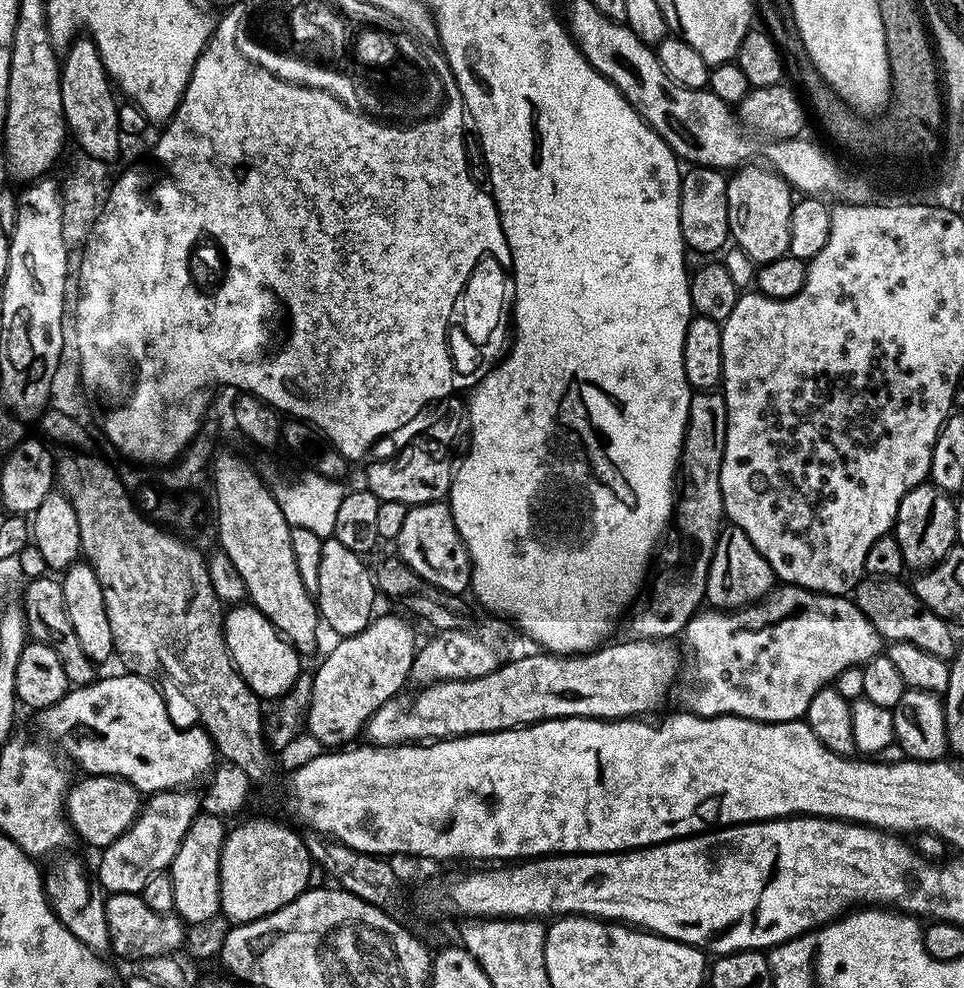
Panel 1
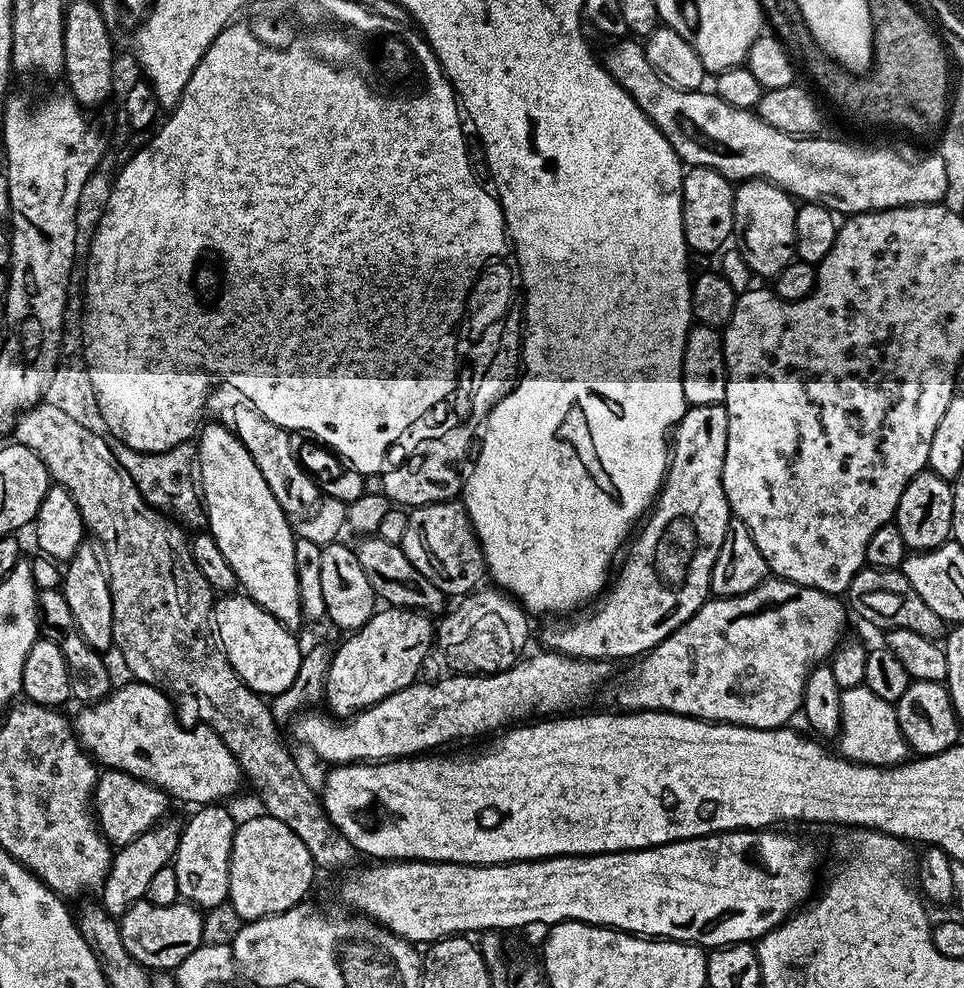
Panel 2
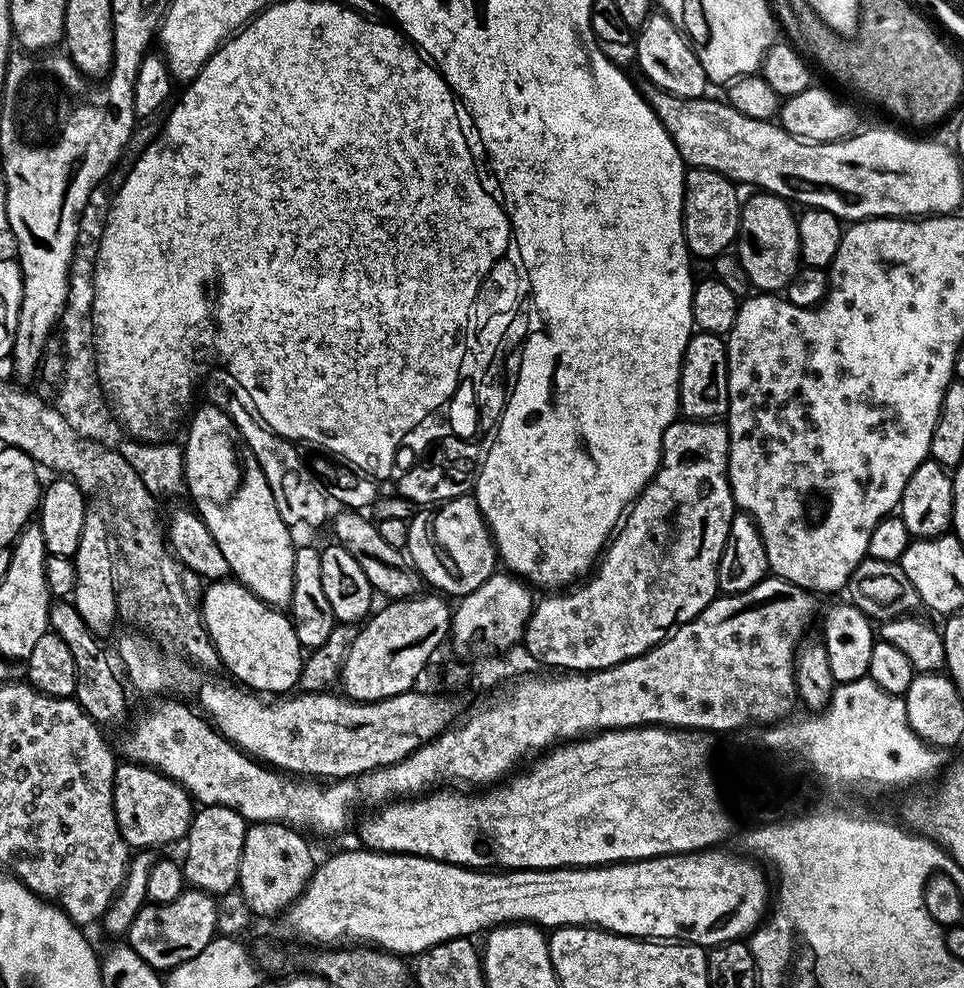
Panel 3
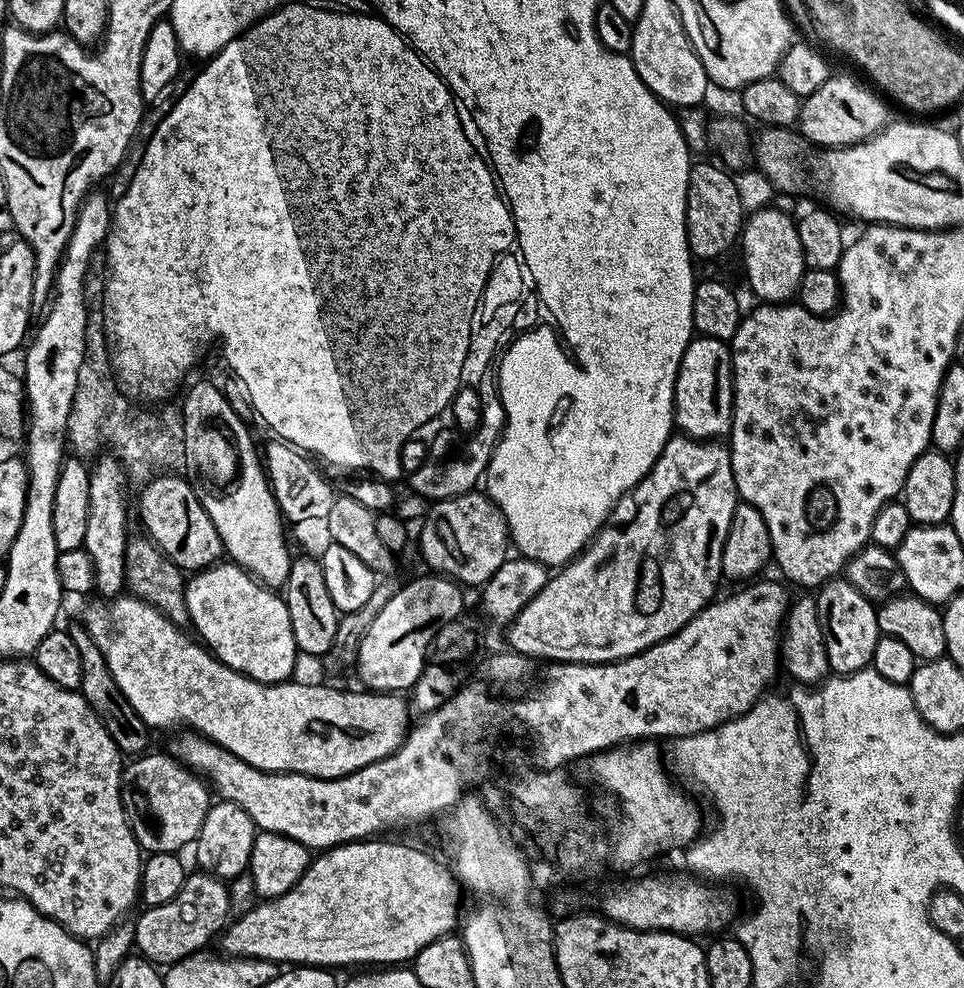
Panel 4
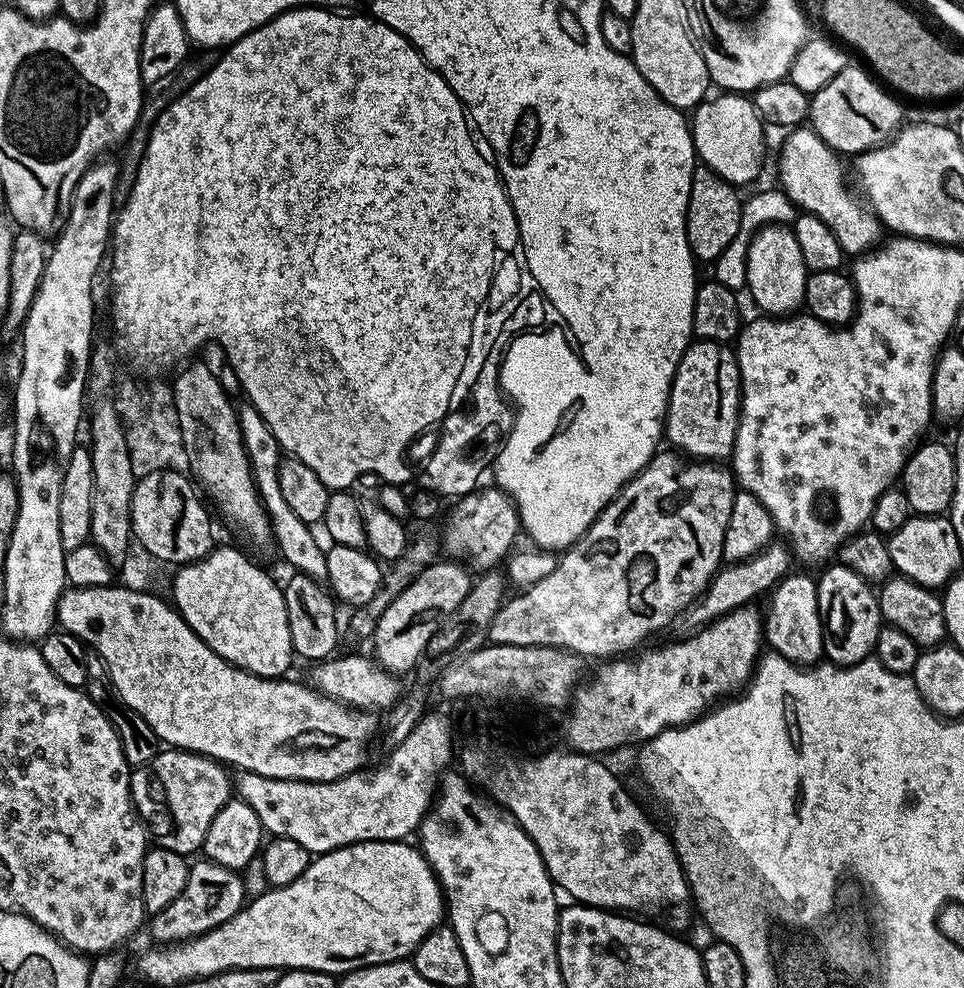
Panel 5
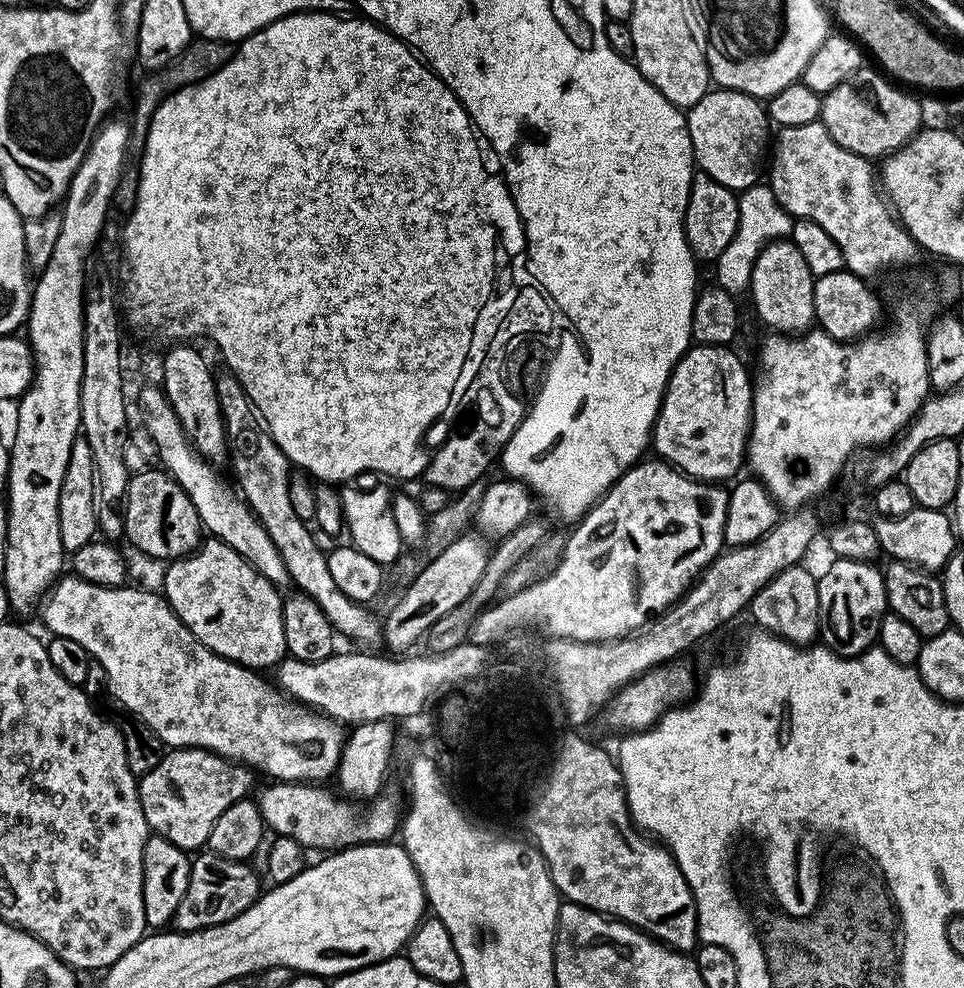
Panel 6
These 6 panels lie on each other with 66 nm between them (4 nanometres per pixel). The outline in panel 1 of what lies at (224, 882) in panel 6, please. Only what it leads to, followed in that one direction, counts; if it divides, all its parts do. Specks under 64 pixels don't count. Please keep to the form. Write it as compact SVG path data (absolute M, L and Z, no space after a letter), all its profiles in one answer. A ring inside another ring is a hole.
M114 893L105 899L106 926L110 926L110 942L112 952L124 960L139 962L172 956L185 947L186 925L179 916L150 910L146 906L143 895L134 893Z

